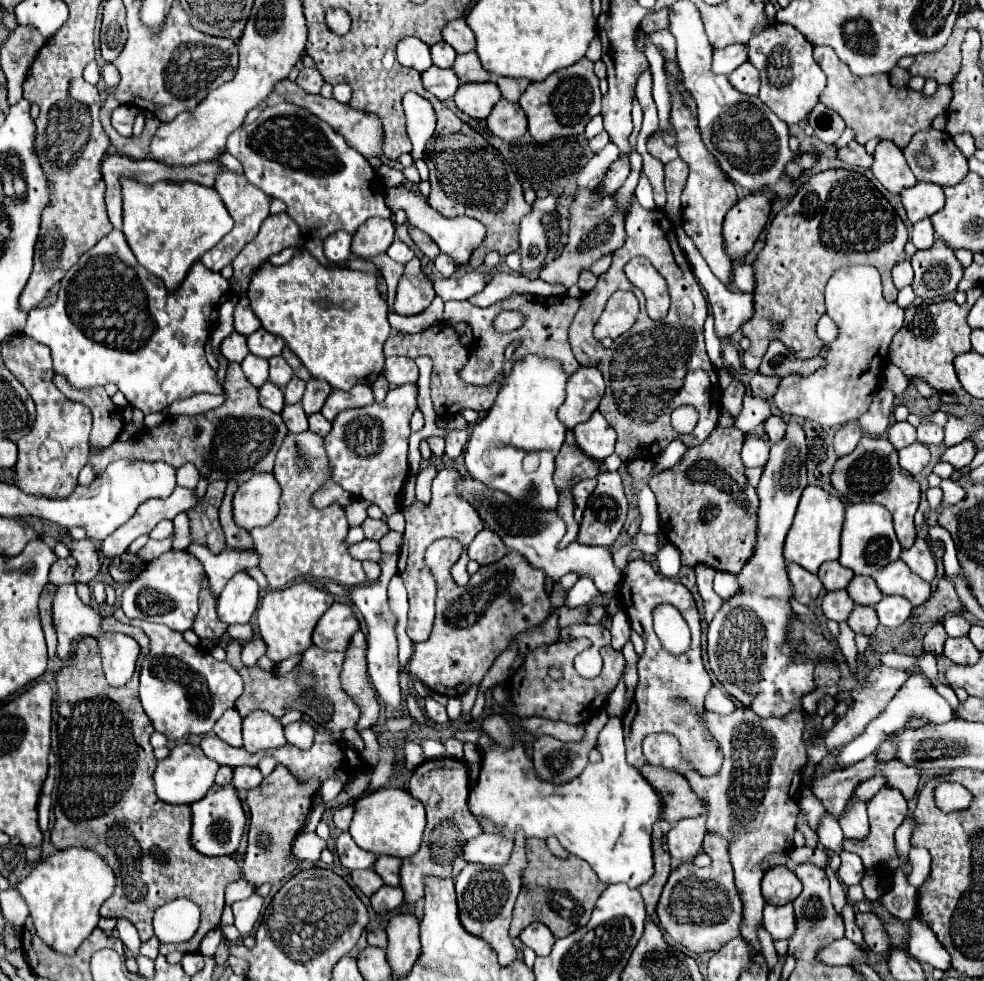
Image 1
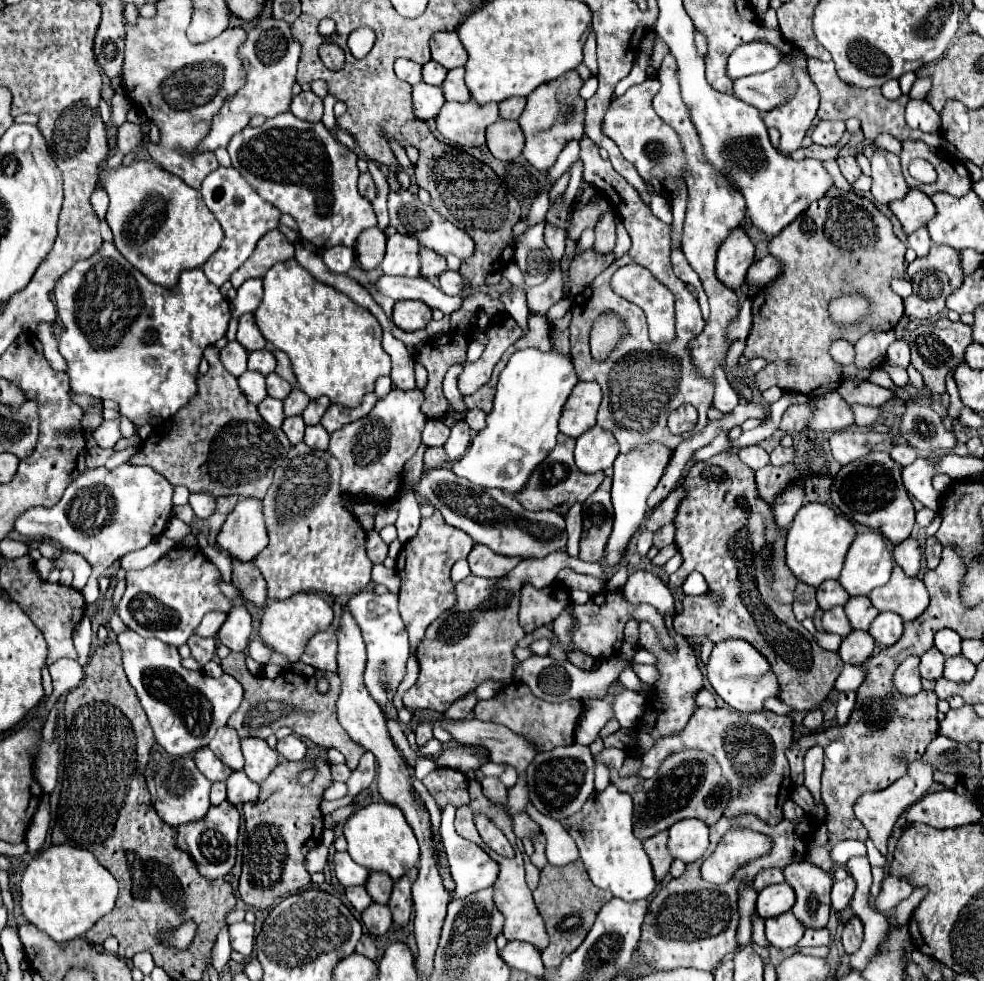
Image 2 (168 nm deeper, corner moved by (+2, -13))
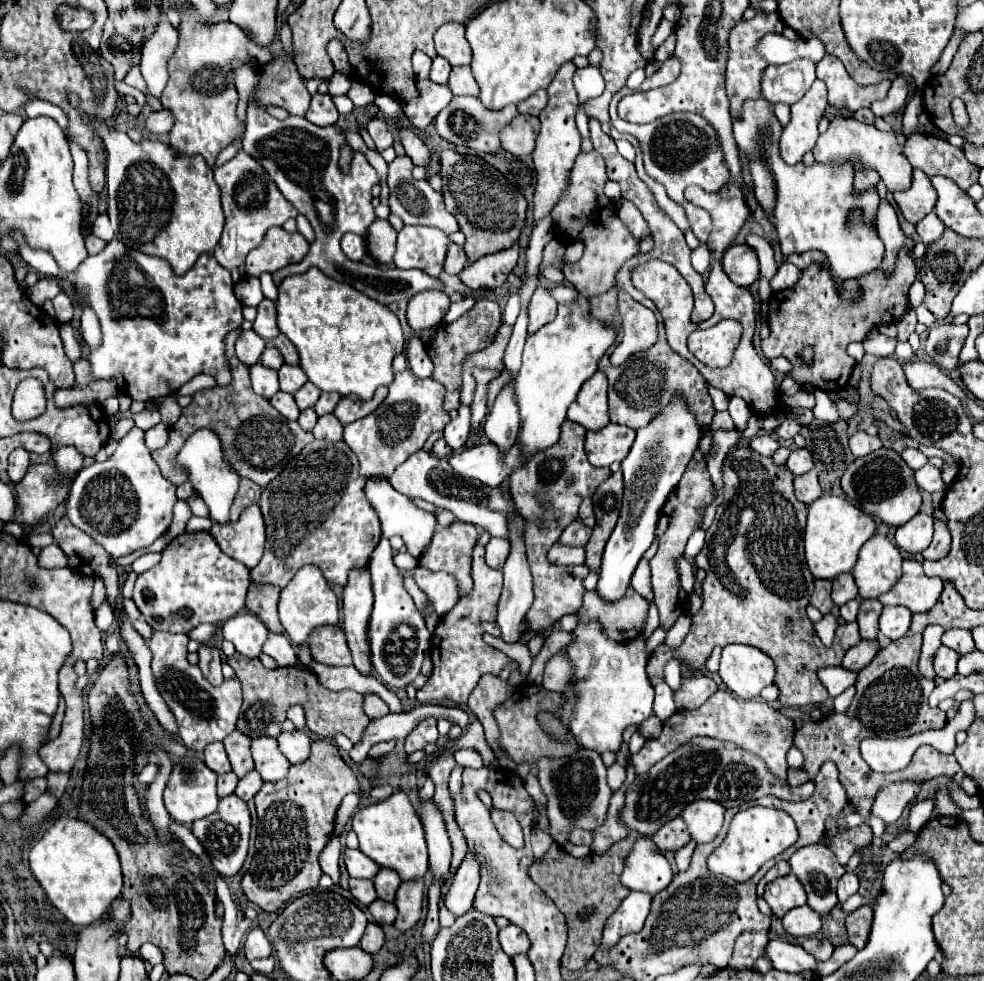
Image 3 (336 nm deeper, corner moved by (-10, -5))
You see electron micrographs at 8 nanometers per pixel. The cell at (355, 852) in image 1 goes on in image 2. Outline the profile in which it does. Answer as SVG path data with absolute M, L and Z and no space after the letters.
M336 853L334 855L334 871L338 881L348 887L348 885L364 885L370 871L358 863L352 861L348 853Z

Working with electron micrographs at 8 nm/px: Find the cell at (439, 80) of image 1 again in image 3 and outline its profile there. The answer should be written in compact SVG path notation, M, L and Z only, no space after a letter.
M430 79L416 81L416 89L418 97L406 101L402 109L410 125L418 131L424 131L434 121L434 117L450 103L452 93L446 85L434 85Z

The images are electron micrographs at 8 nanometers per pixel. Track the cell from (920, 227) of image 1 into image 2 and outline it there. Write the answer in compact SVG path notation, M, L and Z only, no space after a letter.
M922 227L922 229L918 229L916 233L912 233L912 235L908 237L908 245L916 251L918 257L926 257L928 251L930 251L930 245L932 245L930 235L928 235L928 229Z

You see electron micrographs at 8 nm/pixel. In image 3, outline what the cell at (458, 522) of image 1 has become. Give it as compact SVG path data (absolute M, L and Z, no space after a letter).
M452 523L450 527L436 529L430 549L426 557L422 557L420 565L430 571L446 571L458 579L460 595L468 593L472 587L470 581L470 553L476 543L478 533L474 525L468 523Z

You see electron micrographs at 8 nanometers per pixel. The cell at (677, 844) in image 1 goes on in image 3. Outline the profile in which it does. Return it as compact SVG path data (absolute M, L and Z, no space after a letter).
M698 799L684 807L682 817L696 843L712 841L724 821L724 807L712 799Z

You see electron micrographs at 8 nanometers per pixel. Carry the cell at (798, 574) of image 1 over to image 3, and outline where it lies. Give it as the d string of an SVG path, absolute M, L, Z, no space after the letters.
M818 579L816 581L816 589L814 589L814 593L812 593L812 605L814 607L818 607L820 609L820 613L830 613L830 609L834 607L834 603L832 603L832 599L830 599L830 591L832 591L832 583L830 581L822 581L822 579Z

